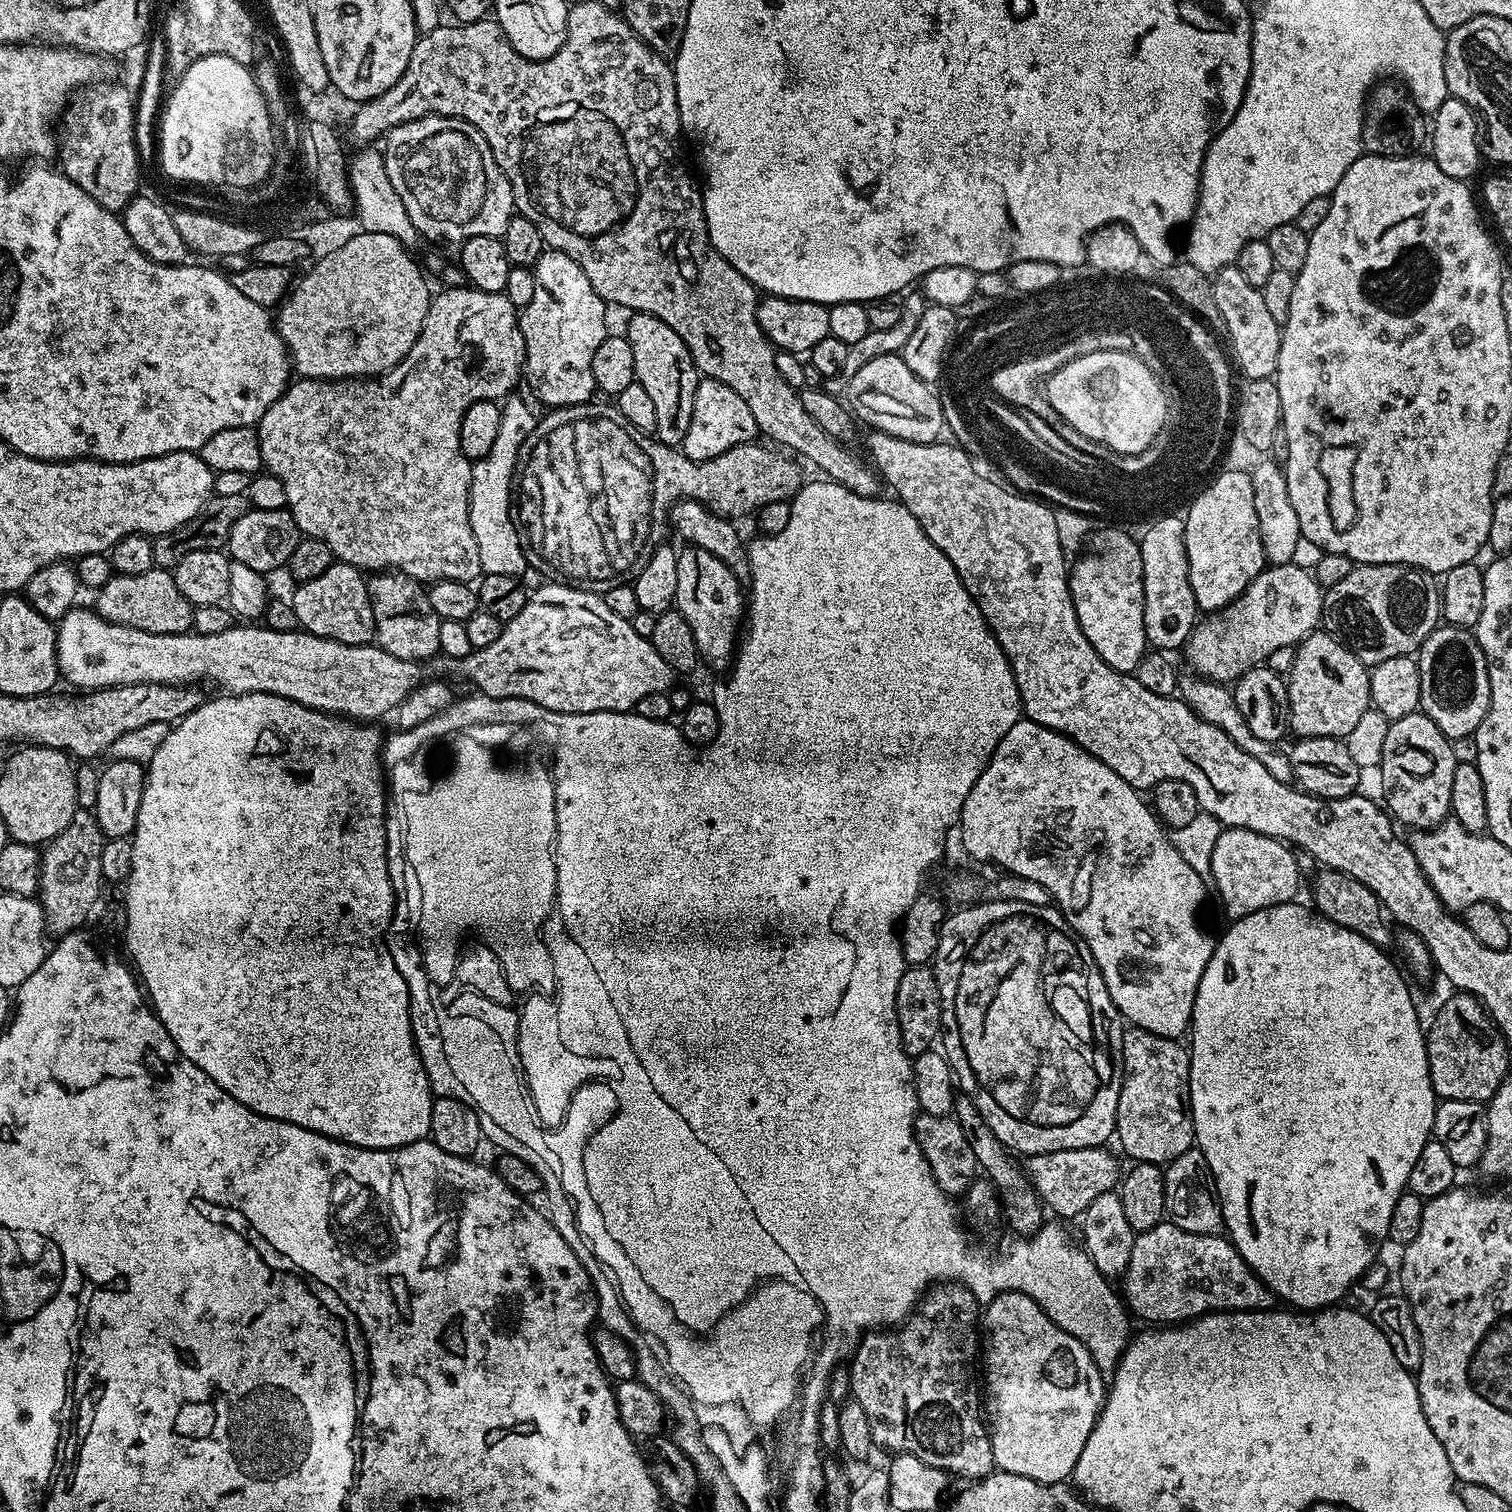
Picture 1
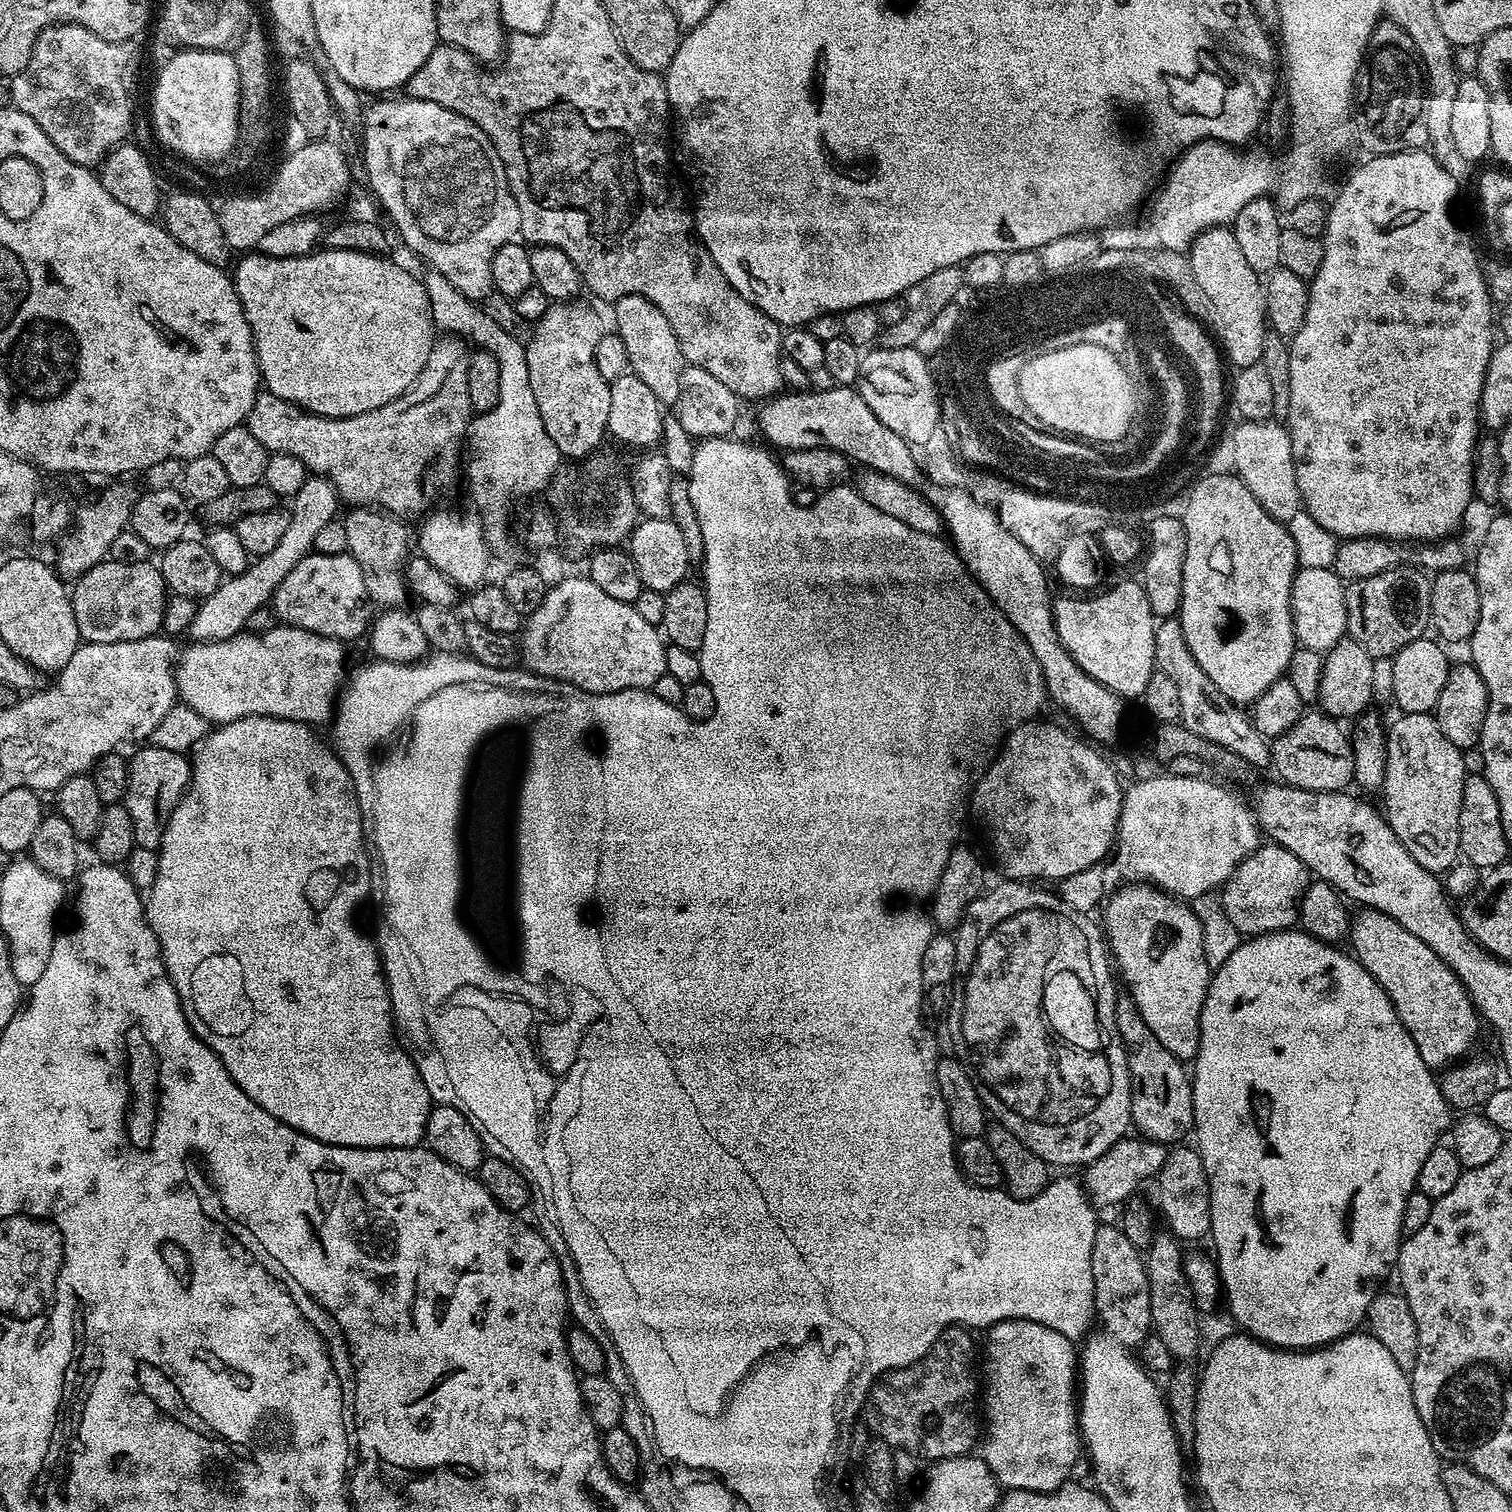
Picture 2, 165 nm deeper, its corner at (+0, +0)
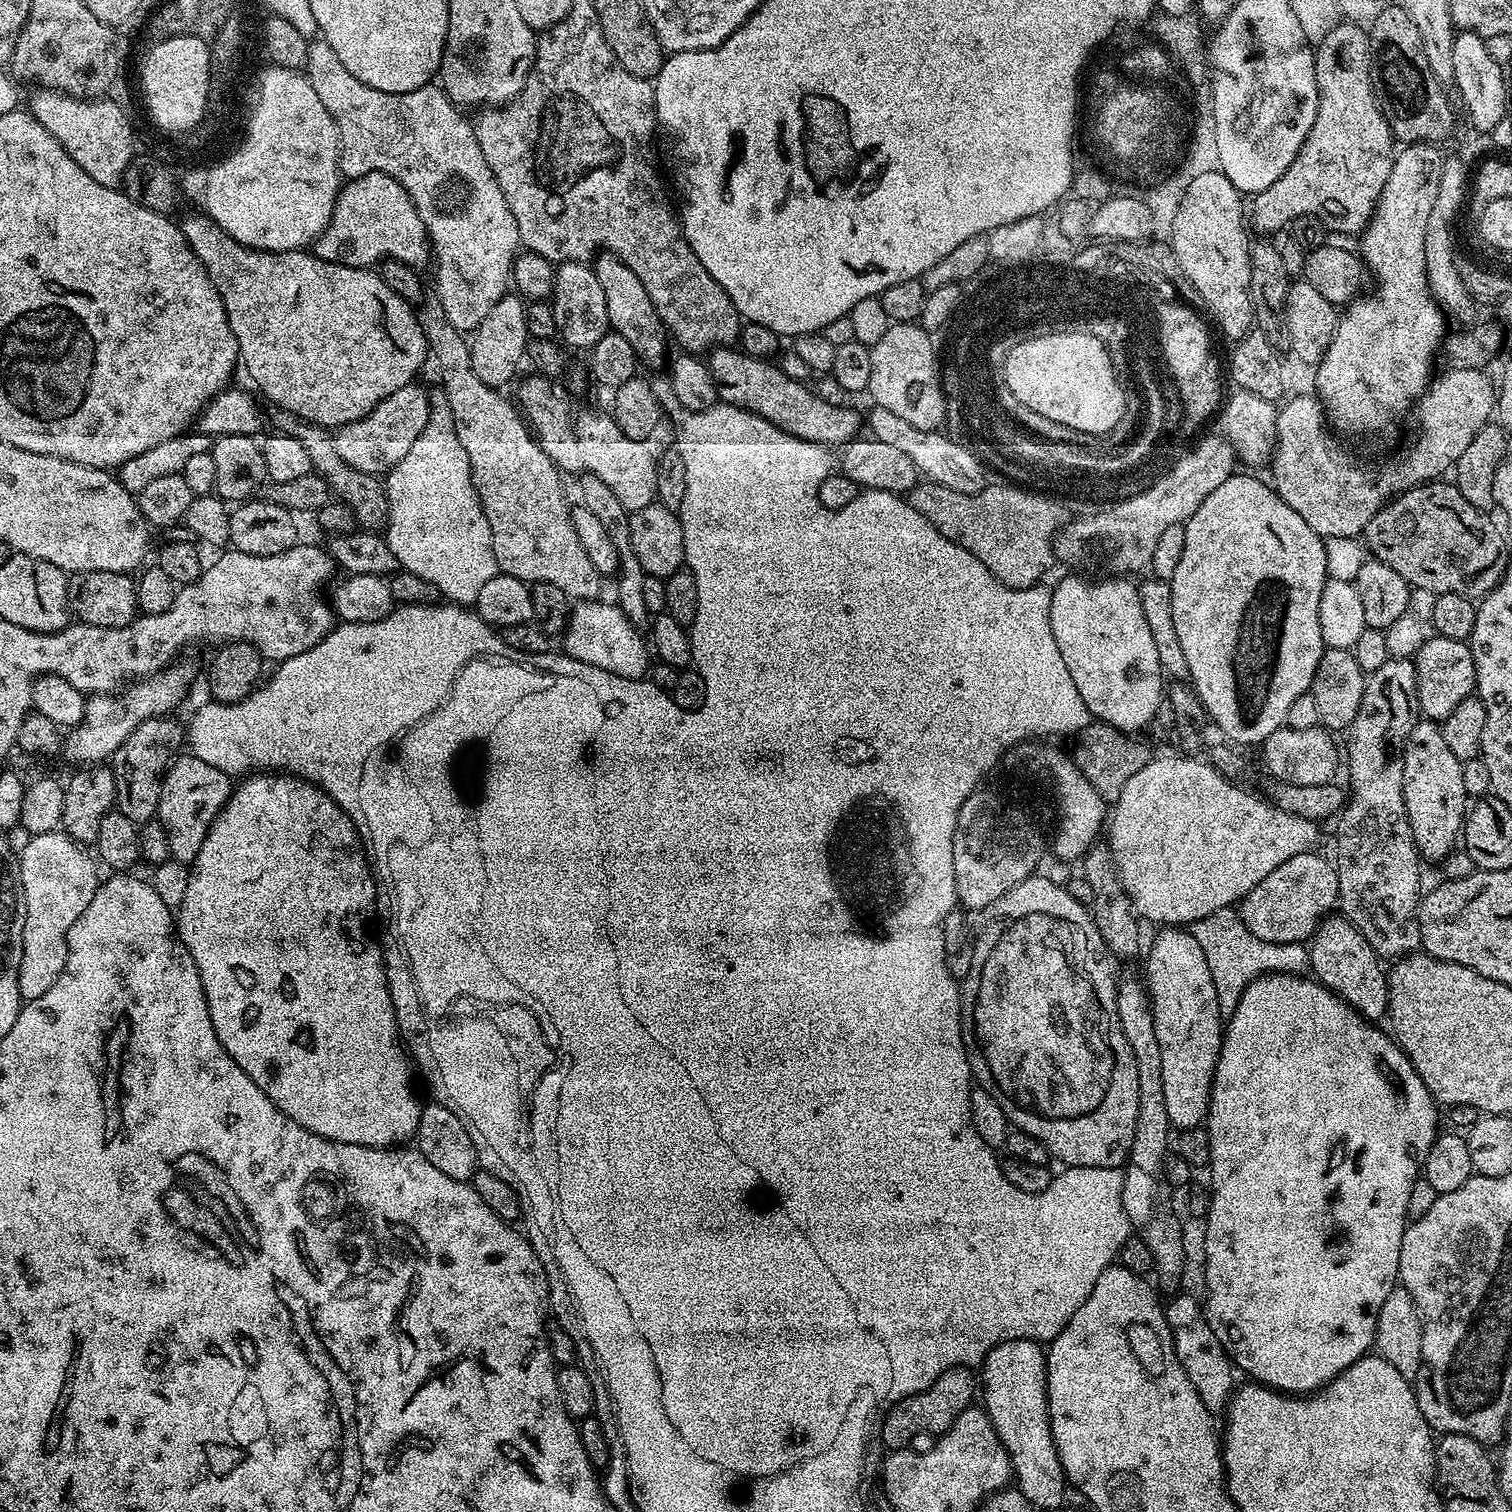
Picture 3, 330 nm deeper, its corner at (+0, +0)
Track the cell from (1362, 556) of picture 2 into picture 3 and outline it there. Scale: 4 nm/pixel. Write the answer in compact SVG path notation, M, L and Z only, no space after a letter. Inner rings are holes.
M1431 482L1419 484L1395 498L1388 500L1380 508L1362 533L1363 543L1371 559L1381 560L1390 570L1402 574L1413 589L1421 588L1432 592L1433 597L1442 594L1462 594L1469 598L1483 598L1502 578L1504 571L1510 567L1508 548L1504 545L1505 533L1488 517L1489 513L1482 508L1470 506L1466 498L1457 490L1455 483Z

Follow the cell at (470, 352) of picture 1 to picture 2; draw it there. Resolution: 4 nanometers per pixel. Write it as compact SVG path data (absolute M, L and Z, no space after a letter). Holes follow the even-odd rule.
M440 339L433 343L430 354L412 385L398 398L394 398L394 402L386 402L386 406L378 410L332 420L328 416L305 412L297 404L286 402L264 390L256 397L246 426L269 453L292 454L308 467L309 473L326 478L335 495L343 503L345 500L345 505L371 506L399 518L419 517L429 511L428 500L434 499L443 488L448 488L455 482L456 467L460 468L462 464L462 449L465 447L470 421L470 405L466 394L469 349L464 349L466 344L463 339Z

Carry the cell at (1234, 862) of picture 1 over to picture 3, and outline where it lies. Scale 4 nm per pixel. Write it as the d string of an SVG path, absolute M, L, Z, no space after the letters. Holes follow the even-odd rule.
M1313 850L1294 854L1278 870L1270 870L1240 901L1240 920L1254 938L1262 938L1262 942L1304 944L1311 941L1321 920L1337 907L1339 888L1333 861L1318 853Z

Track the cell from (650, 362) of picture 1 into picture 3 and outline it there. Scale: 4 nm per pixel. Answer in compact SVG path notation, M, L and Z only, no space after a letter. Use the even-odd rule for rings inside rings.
M601 251L594 260L594 271L598 283L602 286L602 294L606 298L606 314L611 331L617 332L634 348L634 354L645 365L660 364L664 360L664 351L670 345L670 337L662 318L658 318L658 310L654 310L654 302L650 302L650 294L642 282L638 282L638 274L626 266L612 252Z

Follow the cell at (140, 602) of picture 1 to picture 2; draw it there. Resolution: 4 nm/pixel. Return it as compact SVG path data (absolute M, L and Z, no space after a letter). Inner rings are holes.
M109 558L75 580L70 595L81 641L109 644L157 635L164 626L164 608L170 593L164 587L164 579L155 563L136 560L127 564L124 560Z

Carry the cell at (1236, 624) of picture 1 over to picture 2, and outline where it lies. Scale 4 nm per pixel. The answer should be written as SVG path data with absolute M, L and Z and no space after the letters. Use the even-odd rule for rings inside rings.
M1300 568L1292 583L1292 625L1299 647L1328 653L1348 630L1346 584L1331 568Z

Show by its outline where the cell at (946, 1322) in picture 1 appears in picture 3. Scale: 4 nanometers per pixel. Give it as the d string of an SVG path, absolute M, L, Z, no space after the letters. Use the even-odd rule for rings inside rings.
M951 1368L941 1374L938 1379L926 1390L922 1390L918 1394L910 1394L904 1400L895 1401L887 1409L888 1413L884 1416L884 1421L880 1424L880 1436L882 1444L888 1450L900 1450L914 1438L914 1434L922 1431L928 1431L933 1434L942 1434L950 1426L954 1426L954 1422L958 1418L958 1414L962 1414L962 1410L966 1410L973 1403L972 1400L972 1380L974 1384L974 1376L968 1368Z

